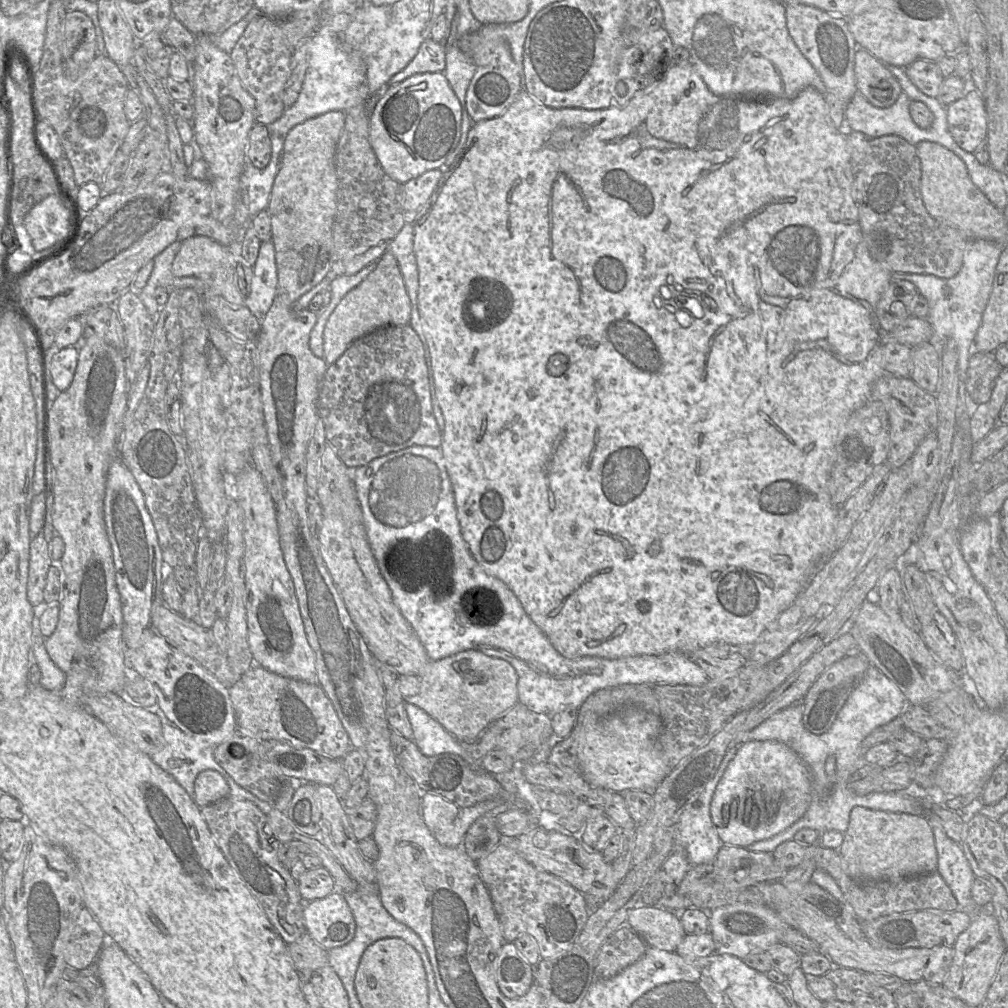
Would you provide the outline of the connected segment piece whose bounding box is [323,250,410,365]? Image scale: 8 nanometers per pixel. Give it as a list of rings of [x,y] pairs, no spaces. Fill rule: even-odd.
[[[387,250],[374,271],[346,295],[329,316],[323,332],[324,360],[330,365],[361,337],[382,327],[408,325],[409,320],[410,309],[403,275],[396,258]]]

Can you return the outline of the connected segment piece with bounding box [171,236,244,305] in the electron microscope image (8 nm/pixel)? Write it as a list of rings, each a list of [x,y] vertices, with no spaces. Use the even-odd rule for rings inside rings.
[[[193,236],[184,240],[180,251],[173,260],[171,271],[176,277],[194,276],[213,288],[232,305],[244,305],[244,299],[235,279],[235,259],[228,247],[225,247],[206,236]]]

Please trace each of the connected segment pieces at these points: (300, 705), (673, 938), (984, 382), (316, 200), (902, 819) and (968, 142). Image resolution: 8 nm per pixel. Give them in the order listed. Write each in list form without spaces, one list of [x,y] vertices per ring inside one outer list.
[[[255,665],[227,689],[235,711],[237,729],[258,740],[287,742],[293,747],[308,748],[340,760],[351,748],[347,731],[318,683],[282,677]]]
[[[638,905],[627,917],[627,925],[637,932],[648,947],[675,952],[687,935],[679,913],[656,906]]]
[[[973,351],[969,356],[968,368],[966,371],[966,392],[970,399],[977,405],[988,403],[995,386],[996,380],[1003,367],[996,359],[995,352]]]
[[[330,111],[295,126],[285,137],[284,148],[280,155],[280,169],[275,178],[270,200],[267,207],[272,227],[272,242],[275,248],[275,258],[278,272],[278,292],[286,294],[292,303],[295,303],[303,294],[319,284],[326,276],[331,273],[333,255],[333,223],[337,209],[338,179],[336,173],[336,148],[341,133],[345,125],[346,114],[344,111]]]
[[[854,807],[849,825],[838,849],[847,874],[854,880],[901,879],[937,870],[934,835],[924,815],[893,813]]]
[[[966,76],[965,95],[946,106],[948,130],[955,142],[966,152],[974,153],[987,140],[987,112],[983,96]]]

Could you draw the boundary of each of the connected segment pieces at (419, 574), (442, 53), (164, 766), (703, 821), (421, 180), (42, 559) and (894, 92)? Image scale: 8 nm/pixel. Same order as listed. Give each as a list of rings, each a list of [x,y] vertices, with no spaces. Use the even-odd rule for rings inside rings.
[[[411,446],[349,469],[352,471],[373,556],[389,586],[393,601],[412,626],[430,661],[437,661],[464,650],[479,650],[489,656],[506,660],[517,673],[518,702],[533,712],[551,717],[567,707],[579,709],[591,694],[621,684],[678,685],[681,684],[679,681],[709,681],[699,665],[686,654],[678,652],[616,659],[570,659],[559,653],[526,613],[514,592],[502,580],[488,574],[471,554],[461,533],[453,487],[440,448]]]
[[[428,38],[421,44],[417,54],[408,65],[391,78],[389,85],[400,83],[418,73],[444,72],[445,66],[446,49],[440,42]]]
[[[172,723],[162,724],[163,746],[152,756],[152,761],[162,770],[169,773],[176,782],[187,792],[194,800],[194,782],[197,775],[206,770],[218,772],[227,782],[229,786],[229,796],[232,798],[243,798],[254,803],[264,814],[268,814],[271,810],[276,809],[273,805],[261,801],[252,793],[240,787],[234,780],[225,772],[225,770],[215,761],[214,750],[217,745],[209,744],[204,741],[199,741],[196,738],[182,732]]]
[[[722,761],[703,793],[683,811],[677,824],[676,848],[684,851],[691,866],[713,862],[725,844],[717,834],[711,818],[711,802],[728,764]]]
[[[432,169],[403,184],[403,218],[415,223],[428,208],[443,173]]]
[[[39,533],[30,541],[27,580],[27,598],[34,609],[44,602],[46,576],[52,564],[49,544],[46,542],[44,535]]]
[[[856,47],[854,74],[857,90],[877,108],[892,106],[902,88],[890,70],[869,51]]]

